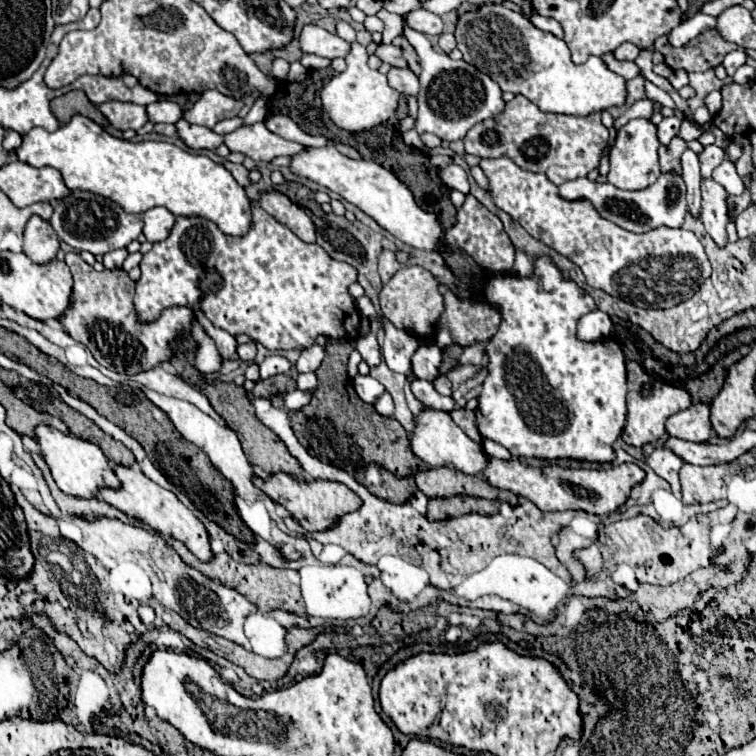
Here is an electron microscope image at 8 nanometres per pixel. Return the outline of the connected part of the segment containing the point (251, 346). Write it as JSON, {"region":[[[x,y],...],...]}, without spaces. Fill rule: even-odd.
{"region":[[[250,340],[246,344],[240,344],[238,346],[238,356],[244,360],[244,362],[252,362],[254,356],[256,356],[256,342]]]}

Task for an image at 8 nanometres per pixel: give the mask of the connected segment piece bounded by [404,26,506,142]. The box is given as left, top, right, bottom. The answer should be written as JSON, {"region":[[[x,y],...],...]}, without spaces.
{"region":[[[404,26],[406,40],[414,46],[420,58],[422,74],[420,74],[420,92],[418,92],[418,118],[416,118],[416,130],[432,132],[442,140],[460,140],[466,136],[466,132],[486,118],[498,116],[506,102],[502,100],[502,90],[498,82],[494,82],[488,74],[480,72],[472,64],[466,64],[464,60],[452,60],[444,52],[436,52],[428,38],[408,26]]]}

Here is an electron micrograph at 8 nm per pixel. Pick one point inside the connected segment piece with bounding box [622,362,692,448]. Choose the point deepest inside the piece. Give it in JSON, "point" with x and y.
{"point":[650,402]}

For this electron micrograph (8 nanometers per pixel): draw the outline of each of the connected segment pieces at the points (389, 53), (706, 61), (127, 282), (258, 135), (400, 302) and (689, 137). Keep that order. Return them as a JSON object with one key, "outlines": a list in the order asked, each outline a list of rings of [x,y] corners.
{"outlines":[[[[380,44],[378,48],[376,48],[376,52],[374,52],[382,62],[386,62],[386,64],[390,64],[390,66],[406,66],[406,60],[404,60],[404,56],[402,56],[402,50],[400,48],[396,48],[396,46],[392,46],[392,44]]],[[[708,30],[698,35],[682,48],[672,48],[666,44],[666,36],[656,40],[658,50],[664,54],[664,62],[672,70],[686,72],[704,72],[722,63],[725,55],[738,46],[722,40],[717,30]]],[[[78,252],[66,254],[64,262],[68,264],[74,278],[70,306],[58,318],[68,336],[88,346],[102,366],[116,372],[136,374],[154,368],[158,362],[170,360],[170,356],[174,354],[172,344],[180,340],[180,334],[184,330],[190,330],[190,324],[194,320],[194,312],[190,308],[172,306],[166,308],[158,320],[142,322],[132,302],[134,282],[124,270],[96,272],[80,258]]],[[[264,122],[240,126],[234,132],[224,134],[224,144],[230,152],[240,152],[256,162],[270,162],[276,156],[294,156],[304,148],[302,144],[278,138],[278,134],[270,134]]],[[[420,266],[400,268],[380,290],[382,316],[388,318],[396,328],[410,332],[416,338],[432,338],[436,332],[436,320],[444,310],[442,296],[438,294],[438,280]]],[[[682,118],[682,124],[680,124],[680,130],[678,130],[678,138],[682,138],[684,142],[692,142],[696,138],[700,138],[700,134],[704,134],[706,130],[700,126],[700,124],[694,124],[692,120],[688,118]]]]}

